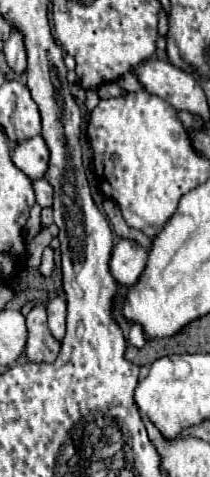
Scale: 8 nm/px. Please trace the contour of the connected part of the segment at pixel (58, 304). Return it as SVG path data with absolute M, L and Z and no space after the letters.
M56 296L48 304L48 322L56 338L62 338L66 332L66 300Z

